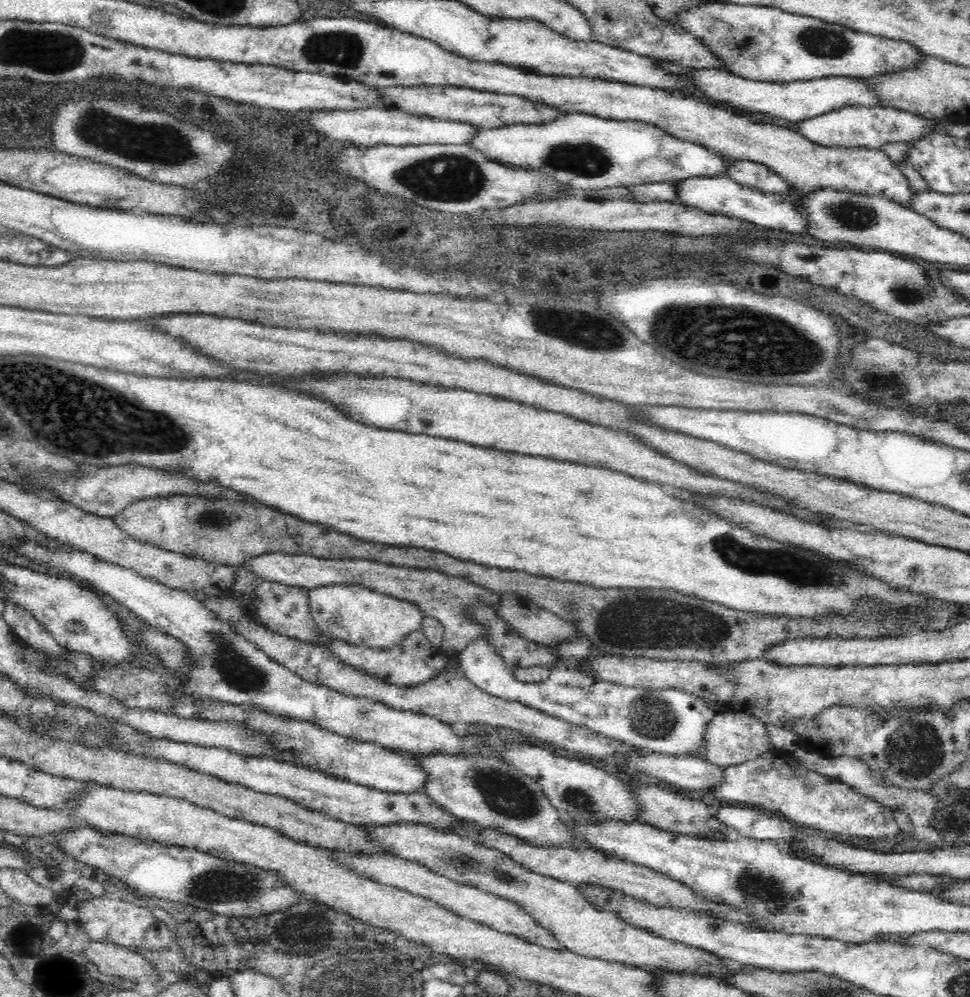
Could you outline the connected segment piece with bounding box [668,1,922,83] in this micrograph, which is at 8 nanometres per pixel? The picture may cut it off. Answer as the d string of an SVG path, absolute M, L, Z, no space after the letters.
M714 2L714 4L702 4L702 6L694 6L690 8L688 12L684 12L676 22L668 20L670 23L676 23L676 25L684 25L688 31L696 33L706 45L710 45L710 49L729 66L729 73L736 76L740 76L744 79L759 80L760 82L792 82L796 80L810 80L810 79L822 79L825 77L846 77L846 78L874 78L876 74L884 74L884 72L896 72L896 70L904 70L904 68L912 68L913 64L922 56L917 48L914 48L912 44L904 42L903 40L891 39L886 36L874 35L874 33L856 32L854 29L842 26L841 24L834 24L814 18L813 16L802 16L798 13L791 13L782 10L781 8L736 4L729 2Z

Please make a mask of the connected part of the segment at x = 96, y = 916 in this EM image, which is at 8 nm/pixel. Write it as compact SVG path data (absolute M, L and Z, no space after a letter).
M84 894L78 897L78 914L81 922L79 925L92 941L104 941L134 950L143 945L146 930L158 922L154 918L156 914L152 914L148 908L136 906L134 902L125 902L123 898L109 898L109 895L90 898Z

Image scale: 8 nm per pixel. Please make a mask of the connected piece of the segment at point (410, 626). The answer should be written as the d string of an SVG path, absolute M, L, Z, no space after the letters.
M330 584L309 589L309 607L319 633L340 637L346 643L385 649L398 644L410 632L422 630L424 614L412 601L374 592L358 584Z

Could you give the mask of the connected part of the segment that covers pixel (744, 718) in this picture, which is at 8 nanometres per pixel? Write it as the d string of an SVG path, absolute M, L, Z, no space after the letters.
M743 712L715 713L714 722L710 724L706 737L710 740L710 753L706 756L706 761L724 767L750 763L767 755L778 754L773 748L768 727L760 719L745 715Z

